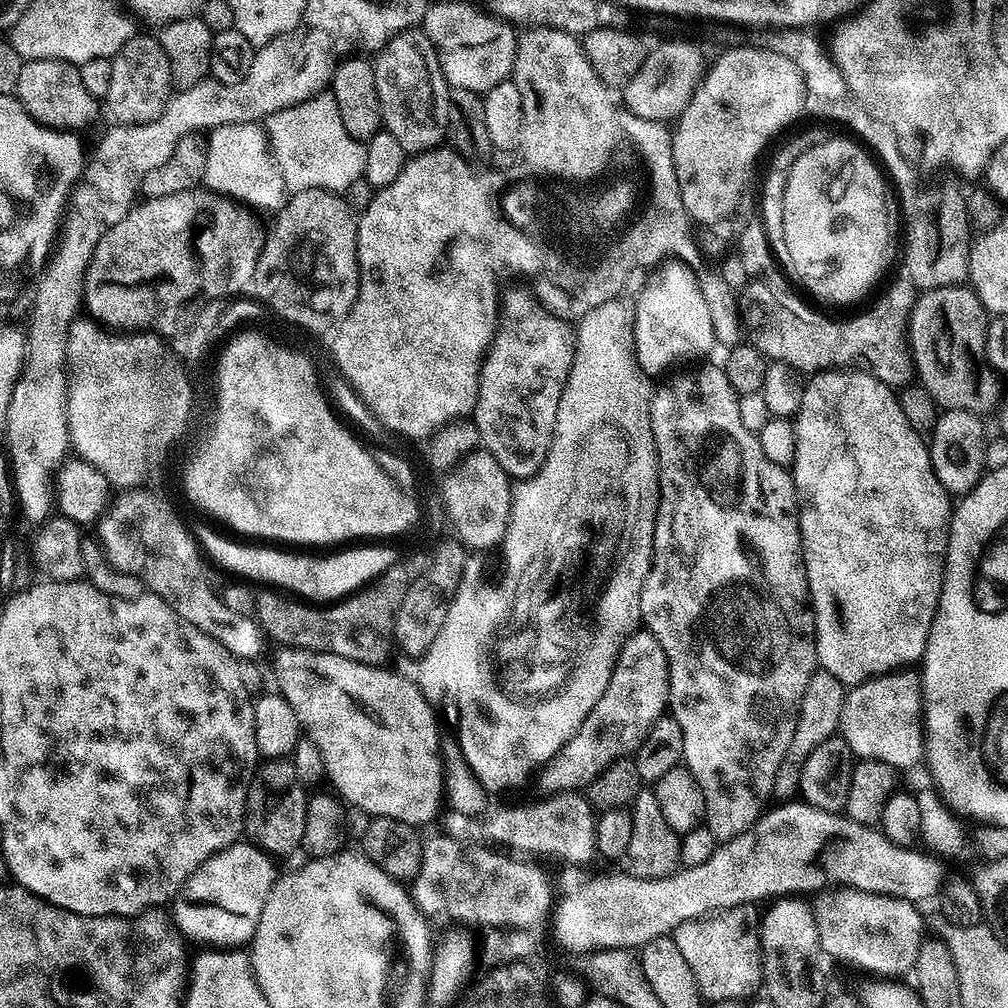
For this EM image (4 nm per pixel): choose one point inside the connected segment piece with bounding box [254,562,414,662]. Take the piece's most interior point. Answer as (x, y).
(355, 627)

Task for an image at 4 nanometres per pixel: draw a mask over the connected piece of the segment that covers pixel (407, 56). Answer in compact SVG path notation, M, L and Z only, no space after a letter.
M407 30L391 36L386 46L375 53L374 82L383 127L398 138L405 154L430 151L448 140L452 94L440 69L438 54L423 30Z

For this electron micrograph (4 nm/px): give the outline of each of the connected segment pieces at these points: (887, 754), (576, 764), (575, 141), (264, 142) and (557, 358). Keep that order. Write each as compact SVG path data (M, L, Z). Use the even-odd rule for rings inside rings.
M897 670L876 676L861 684L849 687L844 698L844 709L840 719L839 735L850 746L853 757L862 760L886 762L891 768L912 768L925 759L924 690L922 676L916 670Z
M633 631L632 635L626 638L626 642L620 646L620 652L616 655L616 669L610 674L610 682L606 686L602 698L598 698L598 702L594 702L594 710L590 710L590 714L586 714L582 726L578 726L578 730L570 738L570 742L566 742L566 746L562 746L562 750L556 757L544 765L542 775L544 775L545 789L543 791L551 794L587 789L588 783L610 762L623 760L635 753L636 749L640 747L640 743L643 742L649 726L657 717L665 715L667 702L668 663L666 654L662 650L662 646L658 646L658 638L654 638L652 632Z
M529 28L519 37L516 46L516 58L512 67L510 79L518 86L518 94L522 94L522 138L520 139L520 147L518 156L525 164L535 165L539 169L547 169L548 172L564 173L569 176L580 176L584 182L591 181L592 176L596 176L608 164L608 159L614 156L616 149L616 132L620 132L620 124L616 124L616 113L620 110L618 100L612 97L613 89L602 82L602 78L598 78L598 74L594 70L594 66L590 66L590 62L584 53L584 45L579 39L570 34L566 34L562 30L550 30L549 28Z
M231 123L230 126L211 129L205 145L206 168L202 182L210 192L249 209L277 212L283 207L288 191L271 152L266 131L259 123Z
M543 310L537 313L536 320L512 320L497 329L488 355L484 358L484 365L480 368L476 405L470 417L480 435L483 451L489 452L510 478L531 478L546 462L552 435L556 433L558 402L562 402L562 390L572 369L573 329Z

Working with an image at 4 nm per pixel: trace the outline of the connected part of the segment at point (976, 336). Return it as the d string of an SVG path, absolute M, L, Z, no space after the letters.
M953 286L951 288L929 288L923 294L917 295L916 305L908 317L908 346L914 369L915 379L920 387L926 389L930 398L941 408L950 412L962 410L985 414L997 407L1002 393L996 385L997 379L984 361L987 330L990 321L988 309L980 304L976 293L968 286Z

